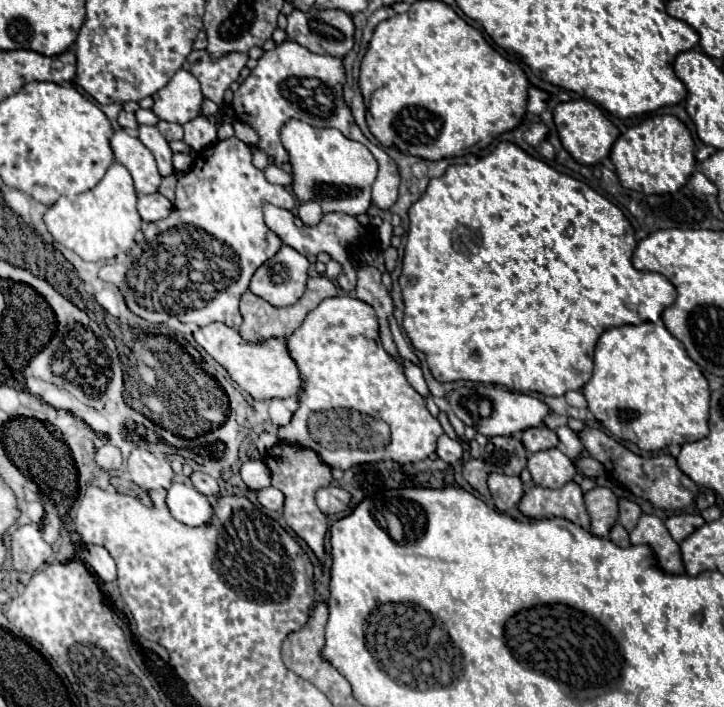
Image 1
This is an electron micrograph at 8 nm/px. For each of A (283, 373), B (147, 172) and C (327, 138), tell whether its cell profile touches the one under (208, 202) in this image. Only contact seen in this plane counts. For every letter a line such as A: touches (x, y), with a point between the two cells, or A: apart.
A: touches (217, 321)
B: apart
C: touches (293, 194)

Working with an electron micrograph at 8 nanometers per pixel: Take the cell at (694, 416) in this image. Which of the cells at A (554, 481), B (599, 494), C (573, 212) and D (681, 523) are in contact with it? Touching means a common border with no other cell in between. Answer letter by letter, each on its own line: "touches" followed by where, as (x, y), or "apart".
A: apart
B: apart
C: touches (600, 336)
D: apart

